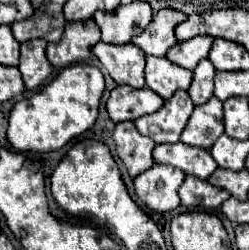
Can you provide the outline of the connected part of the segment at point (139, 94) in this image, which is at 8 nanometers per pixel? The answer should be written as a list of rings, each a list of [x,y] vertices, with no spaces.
[[[117,86],[107,100],[107,112],[113,122],[125,122],[159,110],[163,102],[151,88],[133,90],[131,86]]]

